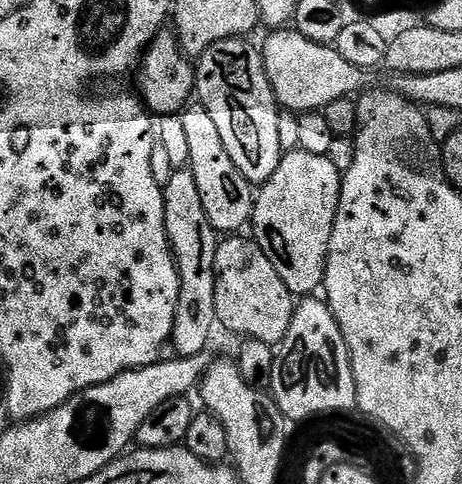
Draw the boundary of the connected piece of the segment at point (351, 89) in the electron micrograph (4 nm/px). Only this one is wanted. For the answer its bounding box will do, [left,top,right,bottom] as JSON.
[261,30,365,114]

